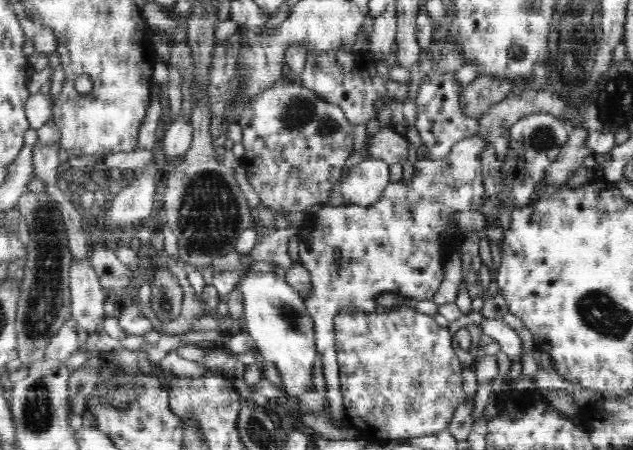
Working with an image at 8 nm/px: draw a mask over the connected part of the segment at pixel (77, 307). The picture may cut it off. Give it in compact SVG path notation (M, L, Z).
M74 259L68 279L72 296L71 317L88 334L103 329L104 320L108 317L103 304L106 290L102 287L90 260Z

